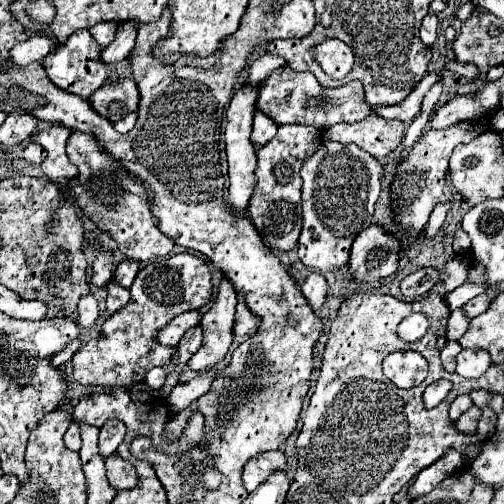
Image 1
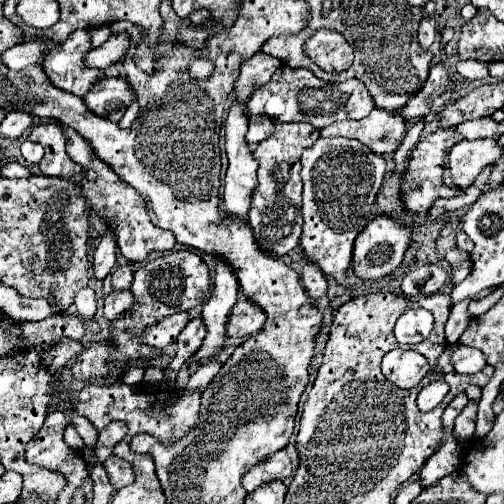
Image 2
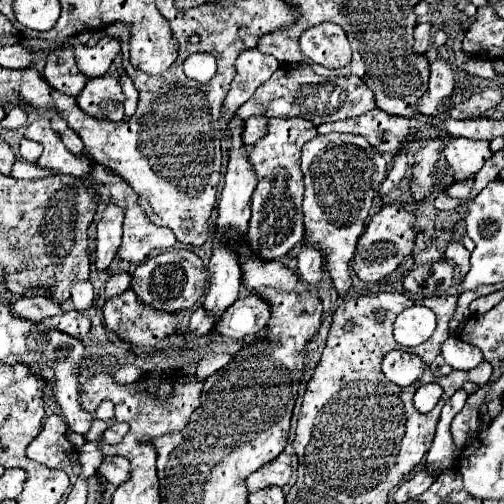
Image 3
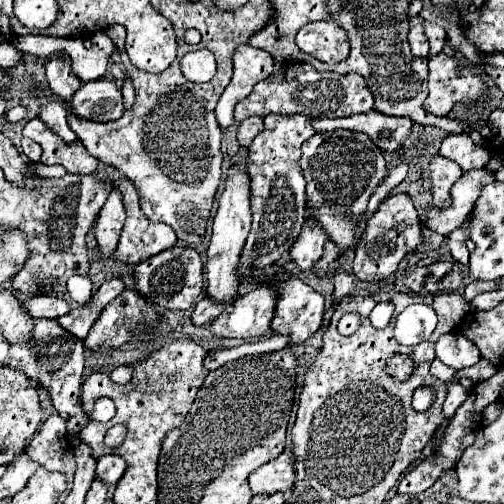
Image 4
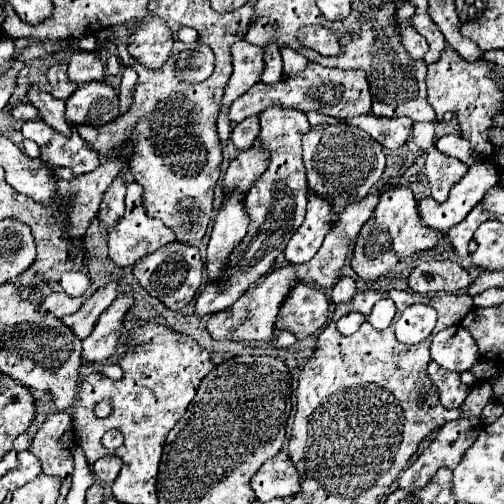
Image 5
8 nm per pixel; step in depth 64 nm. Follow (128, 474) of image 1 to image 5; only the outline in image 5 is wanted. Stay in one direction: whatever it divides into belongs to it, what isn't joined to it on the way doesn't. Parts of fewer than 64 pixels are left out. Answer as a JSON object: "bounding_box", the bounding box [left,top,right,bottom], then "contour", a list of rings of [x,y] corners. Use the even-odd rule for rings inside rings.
{"bounding_box":[92,456,122,484],"contour":[[[104,456],[92,464],[92,472],[98,480],[112,484],[122,468],[122,460],[118,456]]]}

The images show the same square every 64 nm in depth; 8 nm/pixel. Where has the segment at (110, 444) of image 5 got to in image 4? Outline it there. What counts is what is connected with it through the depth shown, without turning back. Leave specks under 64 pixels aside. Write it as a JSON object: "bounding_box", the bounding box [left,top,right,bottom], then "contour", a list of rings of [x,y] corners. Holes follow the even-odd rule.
{"bounding_box":[104,426,126,448],"contour":[[[114,426],[106,432],[104,442],[113,448],[118,447],[124,442],[124,436],[126,436],[126,428],[124,426]]]}

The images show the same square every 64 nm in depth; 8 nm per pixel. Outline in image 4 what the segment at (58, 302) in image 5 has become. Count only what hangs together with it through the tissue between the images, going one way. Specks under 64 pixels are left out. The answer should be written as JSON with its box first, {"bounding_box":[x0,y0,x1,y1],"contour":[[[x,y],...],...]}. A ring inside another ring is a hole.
{"bounding_box":[24,296,72,318],"contour":[[[34,296],[28,298],[24,304],[36,318],[58,318],[72,310],[72,304],[64,296]]]}

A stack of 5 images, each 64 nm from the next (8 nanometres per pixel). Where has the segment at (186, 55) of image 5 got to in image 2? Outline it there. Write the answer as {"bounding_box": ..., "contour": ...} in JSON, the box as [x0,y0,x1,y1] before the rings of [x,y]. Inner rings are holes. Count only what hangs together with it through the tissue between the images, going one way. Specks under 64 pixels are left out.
{"bounding_box":[188,58,214,78],"contour":[[[194,58],[190,62],[188,72],[192,78],[208,78],[208,74],[214,72],[214,64],[212,64],[212,60],[206,60],[206,58]]]}

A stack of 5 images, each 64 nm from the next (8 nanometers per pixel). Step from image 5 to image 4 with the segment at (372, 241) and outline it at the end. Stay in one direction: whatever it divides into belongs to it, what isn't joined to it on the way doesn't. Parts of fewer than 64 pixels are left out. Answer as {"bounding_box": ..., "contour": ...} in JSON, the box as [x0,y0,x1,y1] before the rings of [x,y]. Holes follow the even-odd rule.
{"bounding_box":[352,194,426,282],"contour":[[[390,194],[382,200],[380,208],[374,212],[374,216],[368,220],[366,230],[356,246],[356,258],[352,264],[352,270],[356,278],[370,282],[370,280],[382,280],[388,278],[400,264],[400,260],[414,252],[418,246],[426,244],[422,236],[422,224],[416,214],[416,208],[412,204],[412,198],[408,194]]]}

